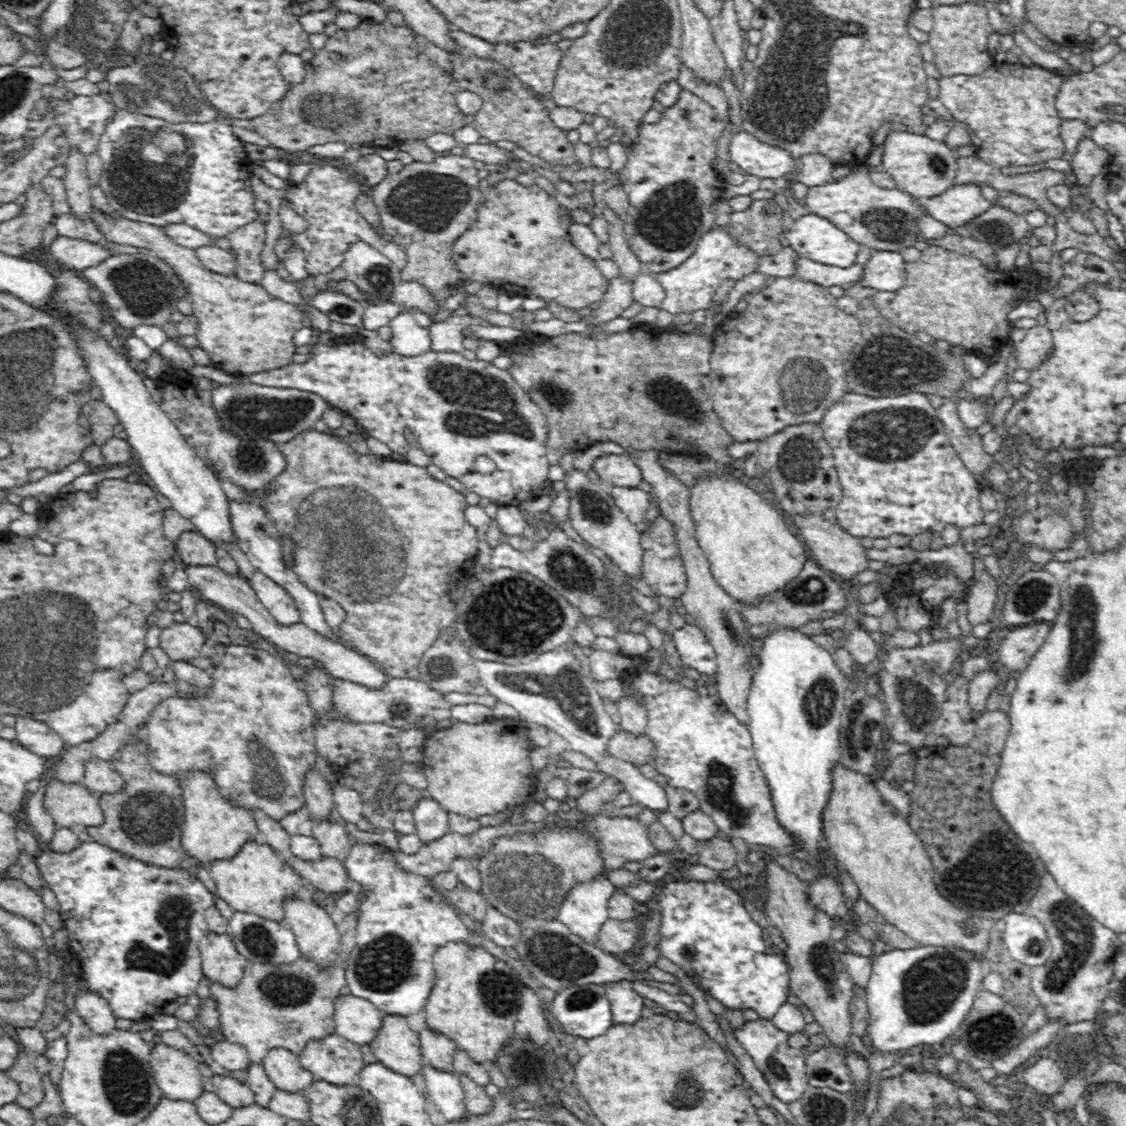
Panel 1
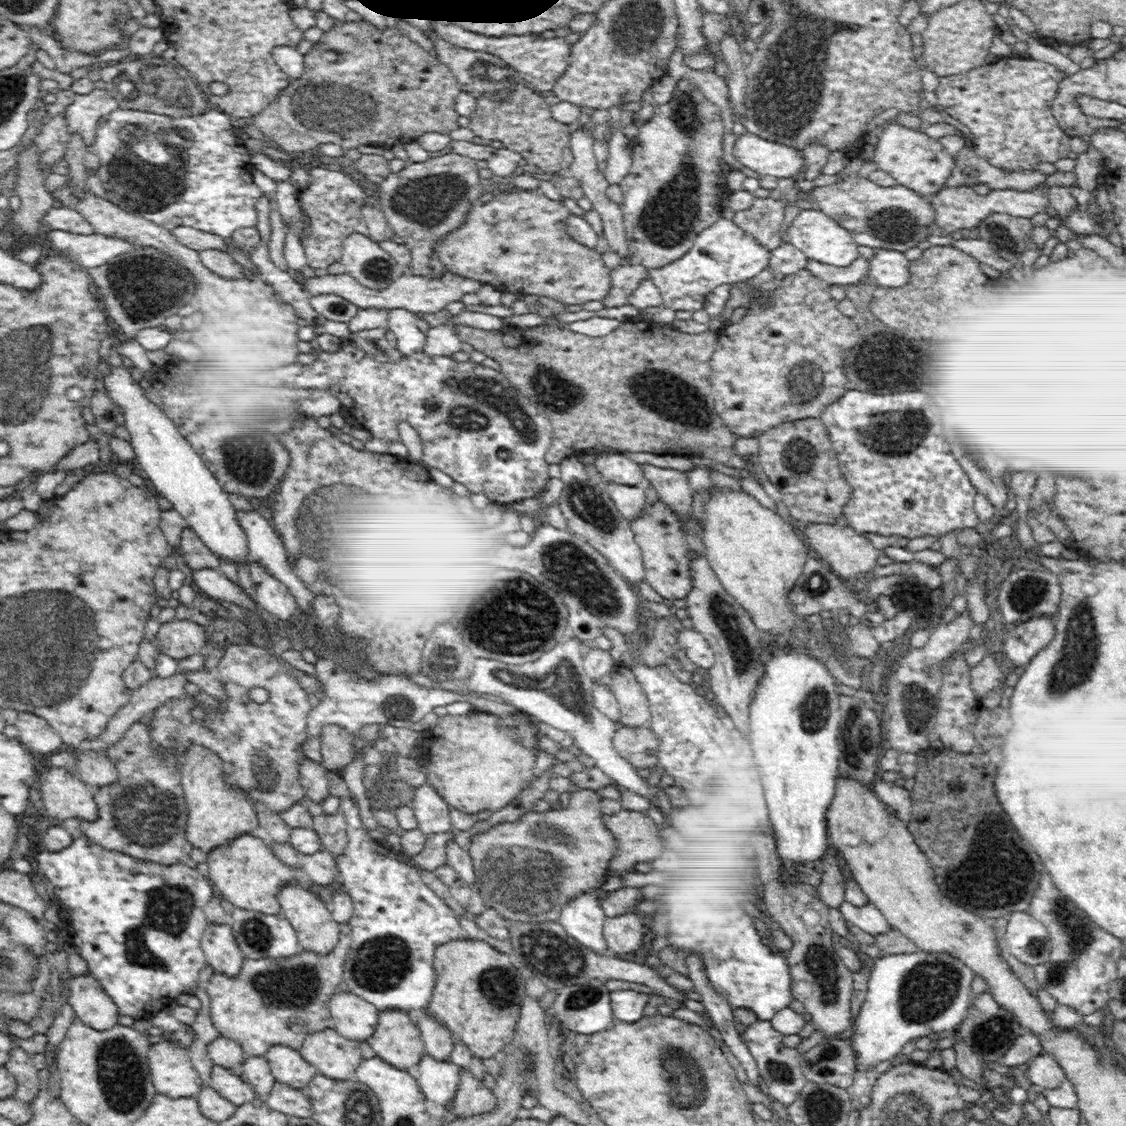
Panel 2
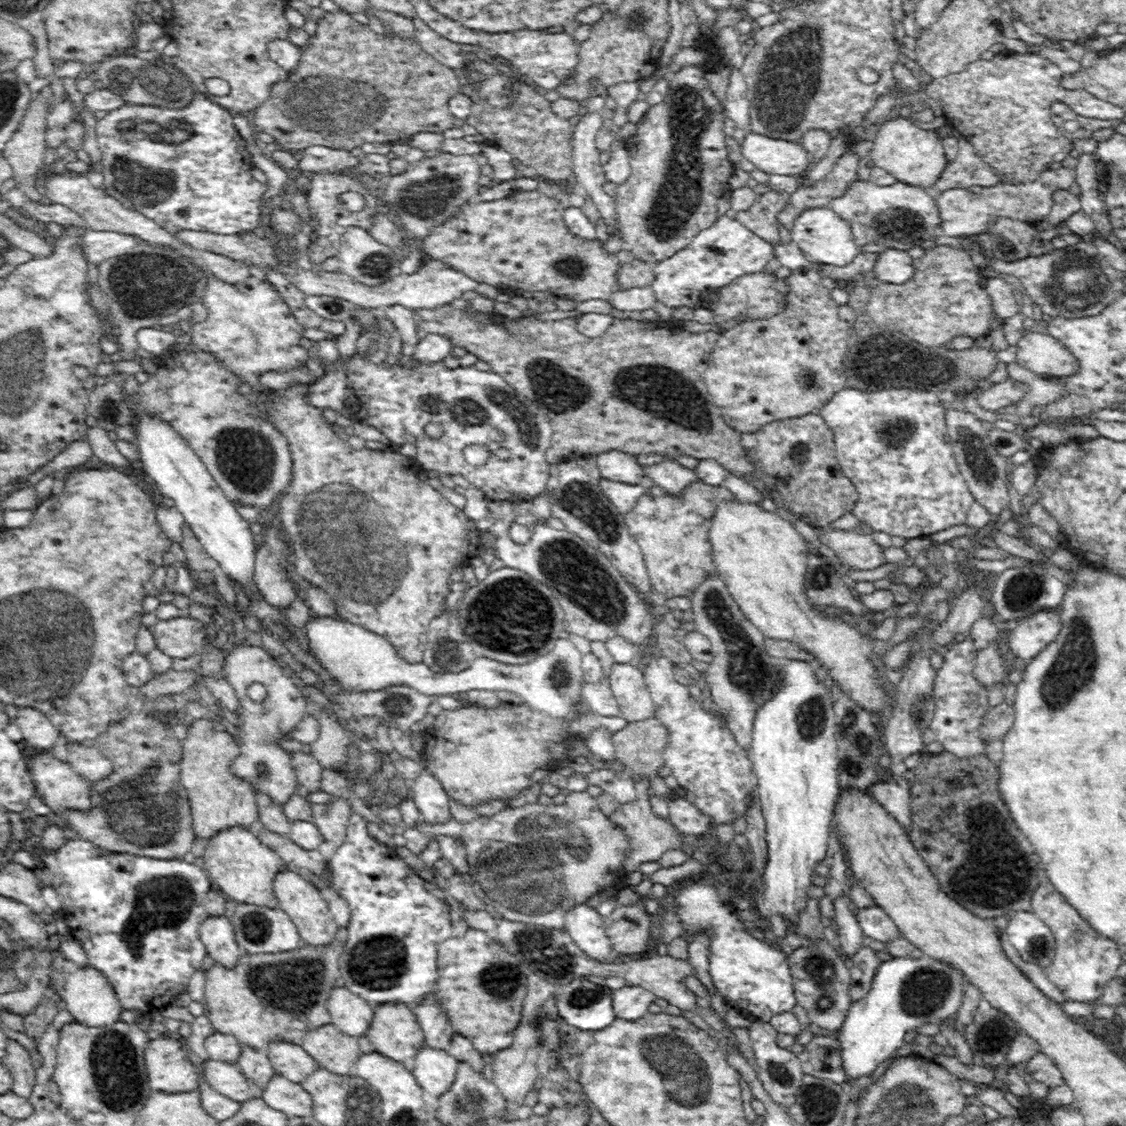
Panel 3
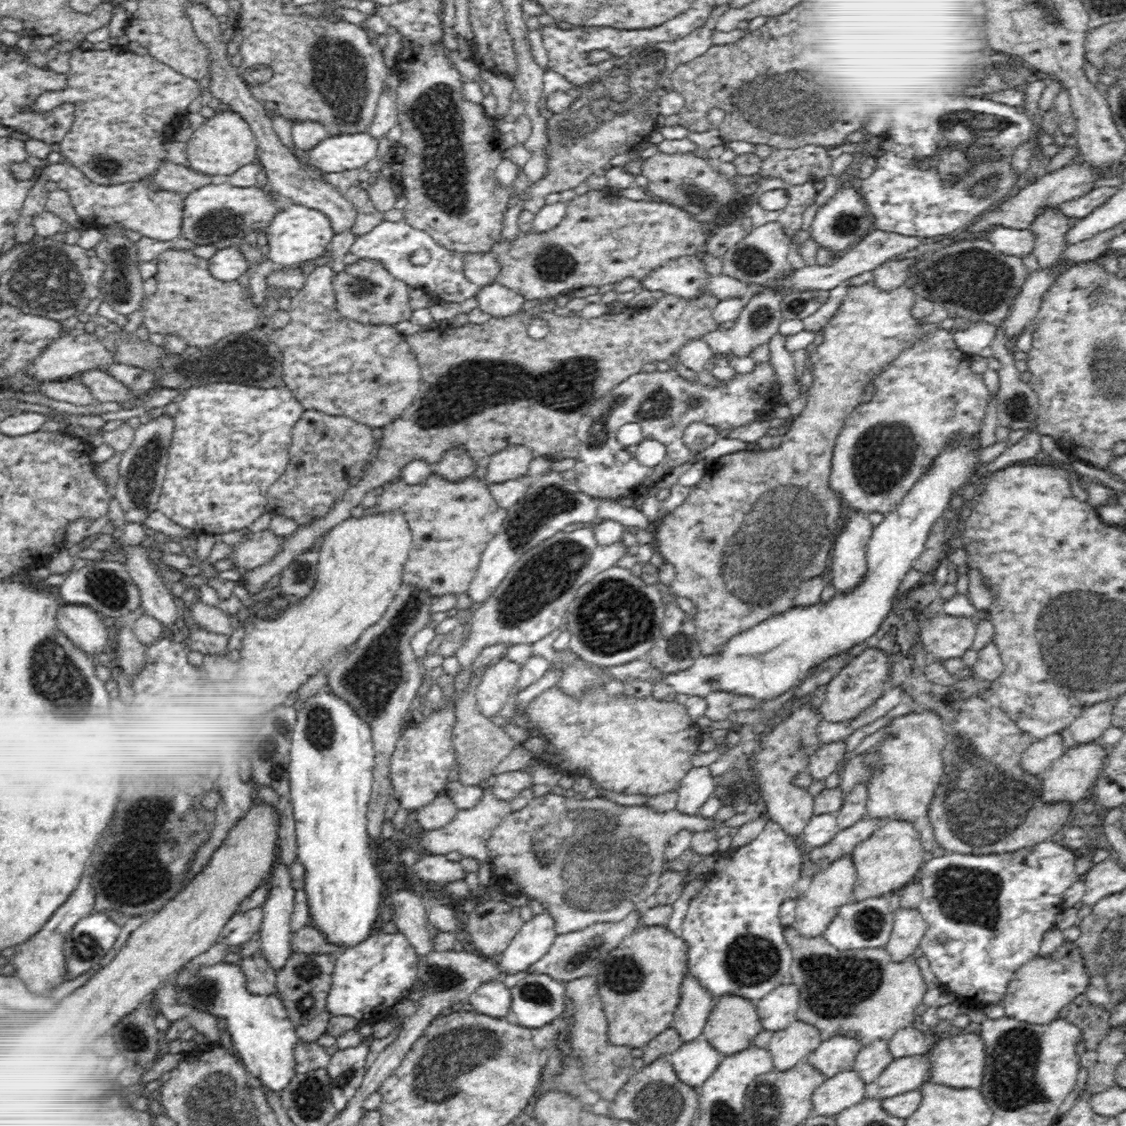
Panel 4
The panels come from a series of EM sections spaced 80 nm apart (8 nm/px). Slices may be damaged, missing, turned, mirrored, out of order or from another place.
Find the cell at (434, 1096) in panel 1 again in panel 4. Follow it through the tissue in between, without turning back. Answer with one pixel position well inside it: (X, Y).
(693, 1062)

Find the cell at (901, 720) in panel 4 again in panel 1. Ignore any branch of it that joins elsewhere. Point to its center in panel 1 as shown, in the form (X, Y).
(213, 832)

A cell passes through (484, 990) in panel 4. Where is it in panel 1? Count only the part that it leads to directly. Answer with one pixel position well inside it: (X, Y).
(627, 1006)

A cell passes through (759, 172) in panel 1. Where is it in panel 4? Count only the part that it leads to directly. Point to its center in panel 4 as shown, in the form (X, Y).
(345, 152)

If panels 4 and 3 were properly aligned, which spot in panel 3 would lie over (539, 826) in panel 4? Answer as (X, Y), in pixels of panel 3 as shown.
(586, 826)

